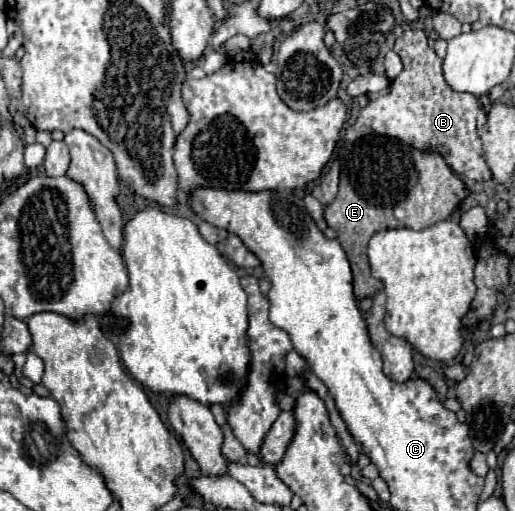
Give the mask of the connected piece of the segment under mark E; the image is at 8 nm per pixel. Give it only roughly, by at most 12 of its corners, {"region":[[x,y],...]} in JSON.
{"region":[[364,136],[324,218],[354,296],[372,298],[368,238],[422,230],[470,194],[442,154]]}

